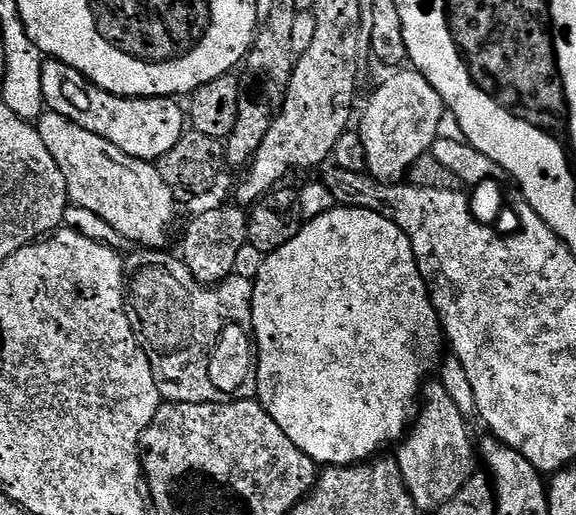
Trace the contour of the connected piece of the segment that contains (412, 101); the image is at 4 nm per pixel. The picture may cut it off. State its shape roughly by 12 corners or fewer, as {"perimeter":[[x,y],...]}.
{"perimeter":[[405,68],[370,96],[359,125],[367,172],[404,179],[447,113]]}

